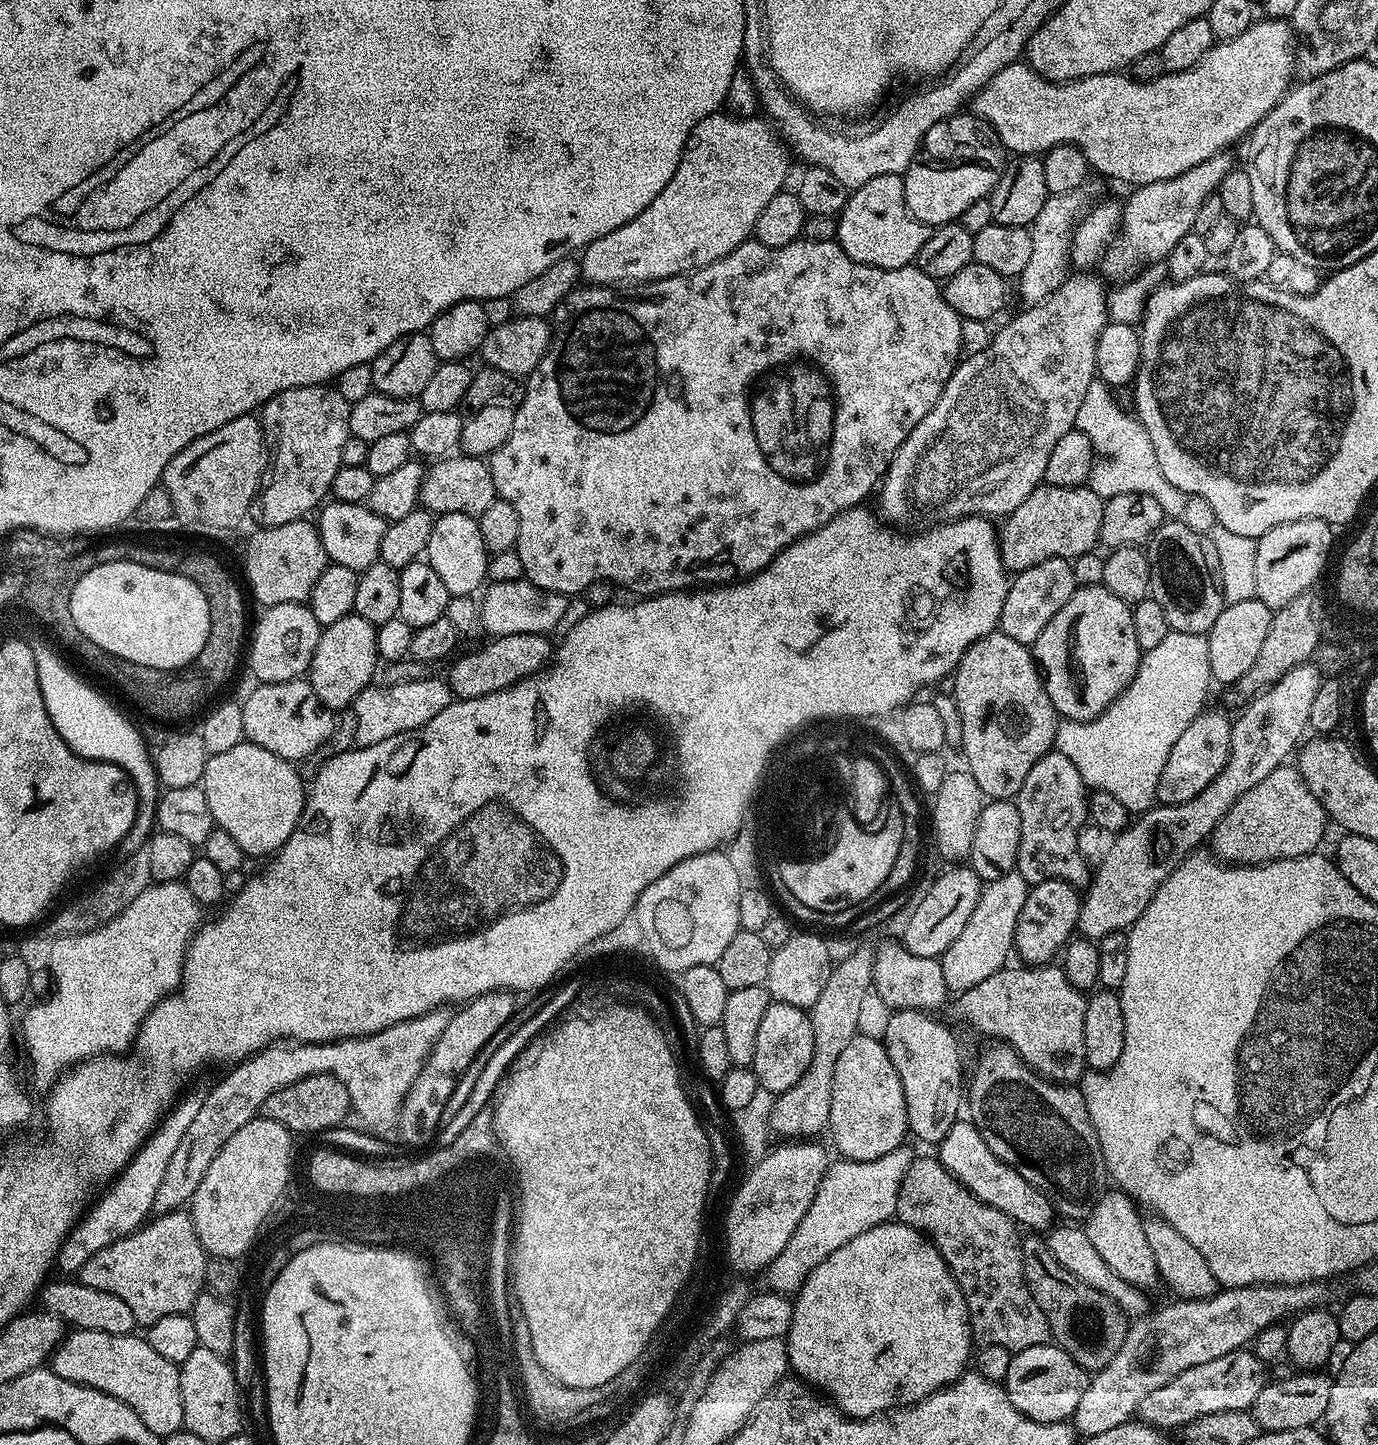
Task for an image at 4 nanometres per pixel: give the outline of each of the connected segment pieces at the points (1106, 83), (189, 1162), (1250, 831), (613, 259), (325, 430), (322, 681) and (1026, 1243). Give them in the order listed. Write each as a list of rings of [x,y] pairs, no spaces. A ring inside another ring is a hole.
[[[1260,18],[1251,24],[1246,34],[1213,43],[1202,62],[1188,72],[1170,72],[1150,82],[1114,72],[1057,82],[1045,80],[1027,63],[1017,62],[1006,66],[1006,70],[998,70],[971,100],[970,108],[1000,135],[1009,153],[1043,154],[1055,144],[1073,144],[1082,150],[1095,171],[1097,168],[1112,180],[1125,180],[1131,186],[1139,186],[1174,178],[1198,166],[1198,162],[1206,162],[1206,158],[1225,151],[1232,146],[1228,144],[1244,135],[1245,139],[1289,91],[1297,52],[1298,40],[1287,19]]]
[[[444,1010],[428,1012],[424,1016],[416,1016],[413,1020],[404,1020],[401,1024],[390,1026],[386,1030],[376,1032],[372,1036],[358,1036],[350,1040],[337,1040],[326,1044],[301,1044],[299,1042],[277,1042],[255,1056],[249,1056],[246,1060],[241,1060],[235,1065],[200,1102],[198,1115],[194,1122],[190,1122],[190,1130],[182,1134],[182,1142],[178,1142],[178,1150],[170,1154],[170,1166],[166,1166],[166,1174],[162,1174],[162,1182],[158,1182],[158,1190],[154,1194],[152,1212],[163,1214],[183,1209],[191,1201],[192,1195],[198,1190],[202,1178],[206,1176],[206,1170],[210,1168],[210,1162],[226,1146],[226,1142],[246,1122],[257,1119],[258,1113],[263,1109],[266,1098],[274,1094],[274,1090],[290,1086],[307,1076],[314,1074],[330,1074],[337,1076],[344,1083],[346,1090],[352,1099],[351,1111],[360,1115],[360,1120],[365,1129],[373,1134],[385,1134],[391,1128],[395,1129],[400,1122],[400,1108],[408,1096],[408,1091],[412,1089],[412,1083],[418,1078],[418,1074],[424,1069],[424,1064],[428,1061],[428,1055],[436,1047],[440,1040],[442,1030],[446,1030],[450,1016]]]
[[[1281,766],[1275,768],[1258,786],[1250,786],[1230,810],[1218,822],[1216,829],[1210,837],[1211,851],[1223,863],[1229,866],[1255,866],[1257,864],[1269,864],[1275,860],[1293,860],[1299,856],[1311,856],[1317,851],[1320,839],[1324,836],[1324,827],[1330,824],[1330,817],[1324,811],[1323,806],[1314,798],[1314,794],[1300,779],[1295,767]]]
[[[713,114],[702,118],[702,122],[698,122],[698,126],[692,132],[691,143],[684,149],[682,158],[678,162],[678,170],[674,170],[674,178],[670,178],[670,182],[666,182],[662,194],[658,194],[658,198],[654,198],[654,202],[650,202],[650,206],[646,206],[646,210],[642,210],[642,214],[638,214],[630,222],[618,226],[618,230],[610,230],[610,234],[590,242],[588,247],[583,249],[582,255],[579,257],[581,277],[592,286],[620,286],[616,284],[644,286],[651,281],[665,280],[671,276],[687,276],[689,272],[695,272],[697,268],[704,268],[710,262],[720,260],[753,235],[758,222],[758,214],[762,214],[762,210],[766,210],[766,202],[770,202],[770,198],[777,196],[787,185],[784,183],[788,180],[788,160],[790,161],[789,149],[778,135],[777,129],[767,119],[756,116],[737,118],[731,114]]]
[[[331,383],[294,386],[290,390],[282,390],[274,394],[274,398],[264,403],[262,420],[268,426],[276,424],[276,461],[273,464],[271,461],[270,475],[260,491],[256,493],[256,499],[252,501],[250,520],[260,528],[286,526],[286,522],[305,519],[311,508],[319,509],[325,499],[323,496],[329,495],[334,474],[338,474],[342,466],[342,445],[346,443],[346,438],[350,434],[348,431],[350,405]]]
[[[353,614],[346,618],[338,618],[338,622],[327,625],[321,631],[318,646],[314,650],[312,667],[308,669],[306,676],[312,685],[314,694],[318,694],[318,698],[327,708],[347,709],[355,701],[356,695],[373,683],[372,675],[376,672],[376,664],[378,665],[376,630],[377,625],[366,622],[366,618]]]
[[[1036,1234],[1023,1237],[1020,1245],[1022,1254],[1022,1274],[1034,1302],[1046,1314],[1046,1322],[1052,1331],[1052,1340],[1070,1358],[1078,1362],[1085,1372],[1095,1374],[1108,1365],[1118,1354],[1130,1327],[1129,1317],[1125,1316],[1116,1303],[1104,1294],[1098,1294],[1086,1282],[1079,1280],[1054,1254],[1050,1254],[1045,1239]]]

